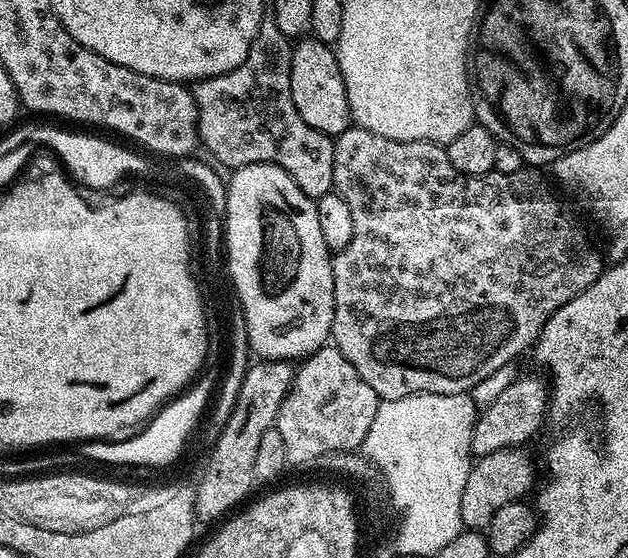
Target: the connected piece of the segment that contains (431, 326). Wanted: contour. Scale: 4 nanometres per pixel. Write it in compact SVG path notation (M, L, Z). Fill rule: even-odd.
M357 126L346 128L339 136L333 137L333 141L333 191L337 192L340 198L344 198L344 202L348 202L348 211L352 214L352 242L348 242L348 246L344 246L344 250L333 257L334 321L330 327L332 344L333 347L340 350L340 354L344 354L344 358L348 358L348 362L352 362L352 366L356 366L360 378L364 378L364 382L368 382L368 386L372 386L372 390L376 390L379 401L408 398L412 394L424 394L425 392L428 394L469 393L470 388L476 386L476 382L484 382L484 378L488 378L488 374L496 374L496 370L500 370L500 366L517 361L517 356L520 355L529 344L531 347L531 345L537 341L538 335L542 332L542 328L548 322L548 318L552 318L552 314L556 314L556 310L560 310L560 306L572 302L572 298L576 298L576 294L588 290L588 286L592 286L592 282L596 282L596 278L602 275L604 271L604 263L602 264L601 254L590 245L590 240L586 237L585 230L562 209L561 202L554 197L553 190L546 185L545 178L538 173L541 171L523 170L516 174L500 174L499 172L492 171L488 173L487 176L469 176L460 170L456 170L456 166L452 166L452 162L448 162L448 154L443 145L432 144L428 140L393 140L392 138L384 138L380 134L372 134L372 130L364 130Z

